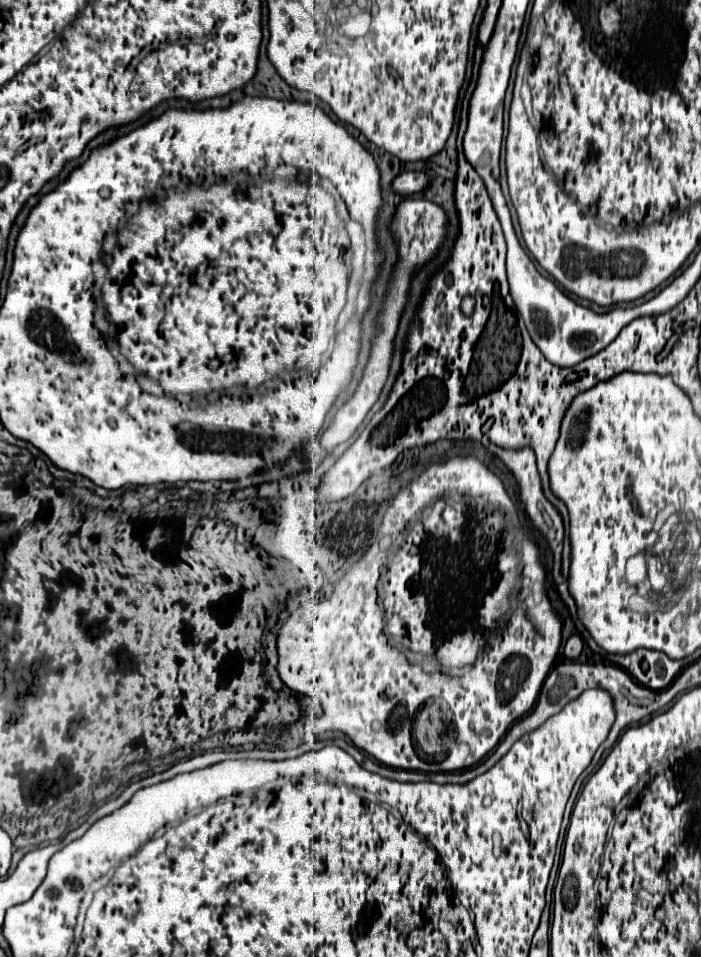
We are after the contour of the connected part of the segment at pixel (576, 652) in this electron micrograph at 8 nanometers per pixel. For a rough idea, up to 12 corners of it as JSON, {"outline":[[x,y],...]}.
{"outline":[[579,635],[565,643],[565,657],[577,659],[583,651]]}

